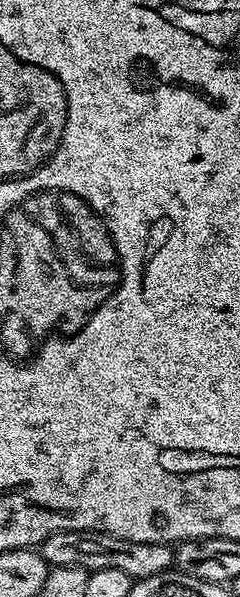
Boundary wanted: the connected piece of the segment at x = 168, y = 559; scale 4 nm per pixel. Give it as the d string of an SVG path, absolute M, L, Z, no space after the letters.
M61 531L52 533L40 545L42 555L50 567L85 567L87 572L100 569L124 569L137 581L171 570L176 563L176 551L168 543L141 543L128 541L103 531Z

